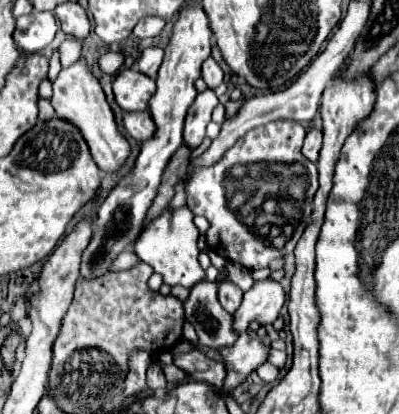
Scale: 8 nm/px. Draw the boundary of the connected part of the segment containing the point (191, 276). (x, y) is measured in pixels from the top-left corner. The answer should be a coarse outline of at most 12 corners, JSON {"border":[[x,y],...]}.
{"border":[[183,207],[143,229],[135,255],[169,287],[205,281]]}

